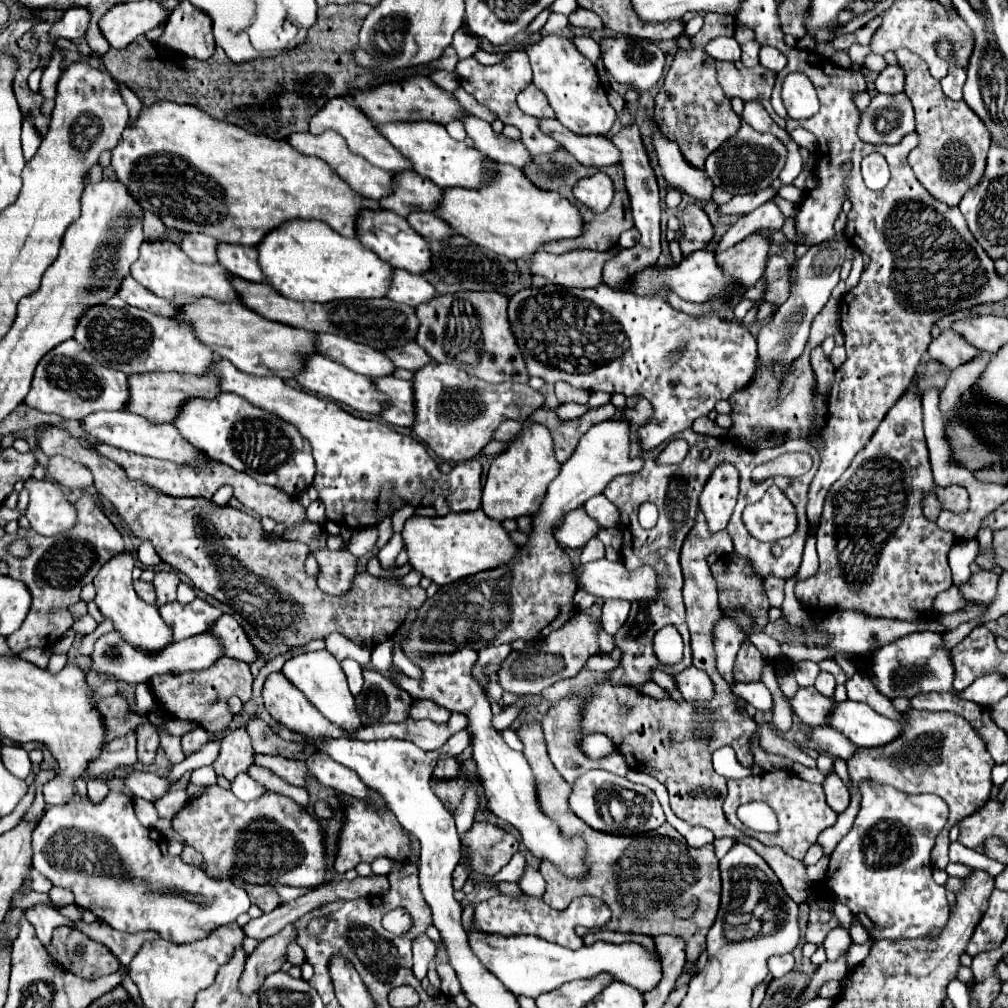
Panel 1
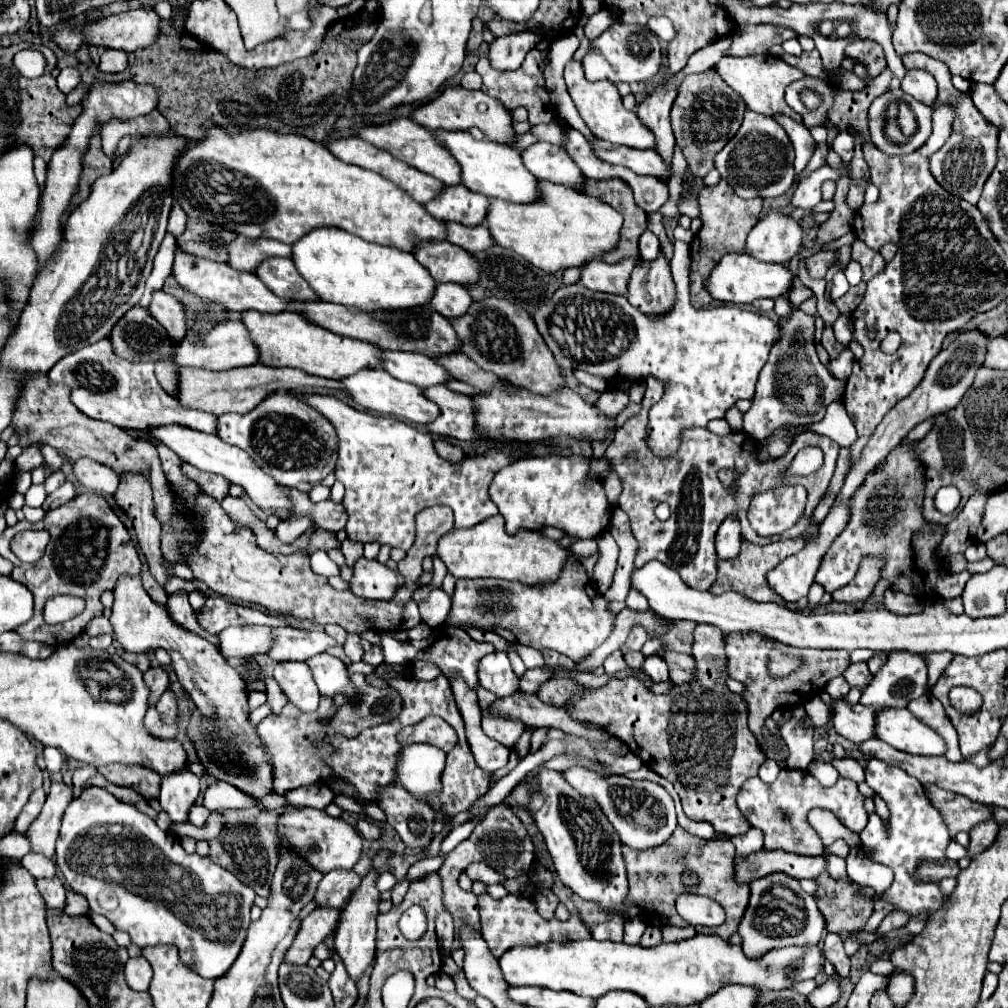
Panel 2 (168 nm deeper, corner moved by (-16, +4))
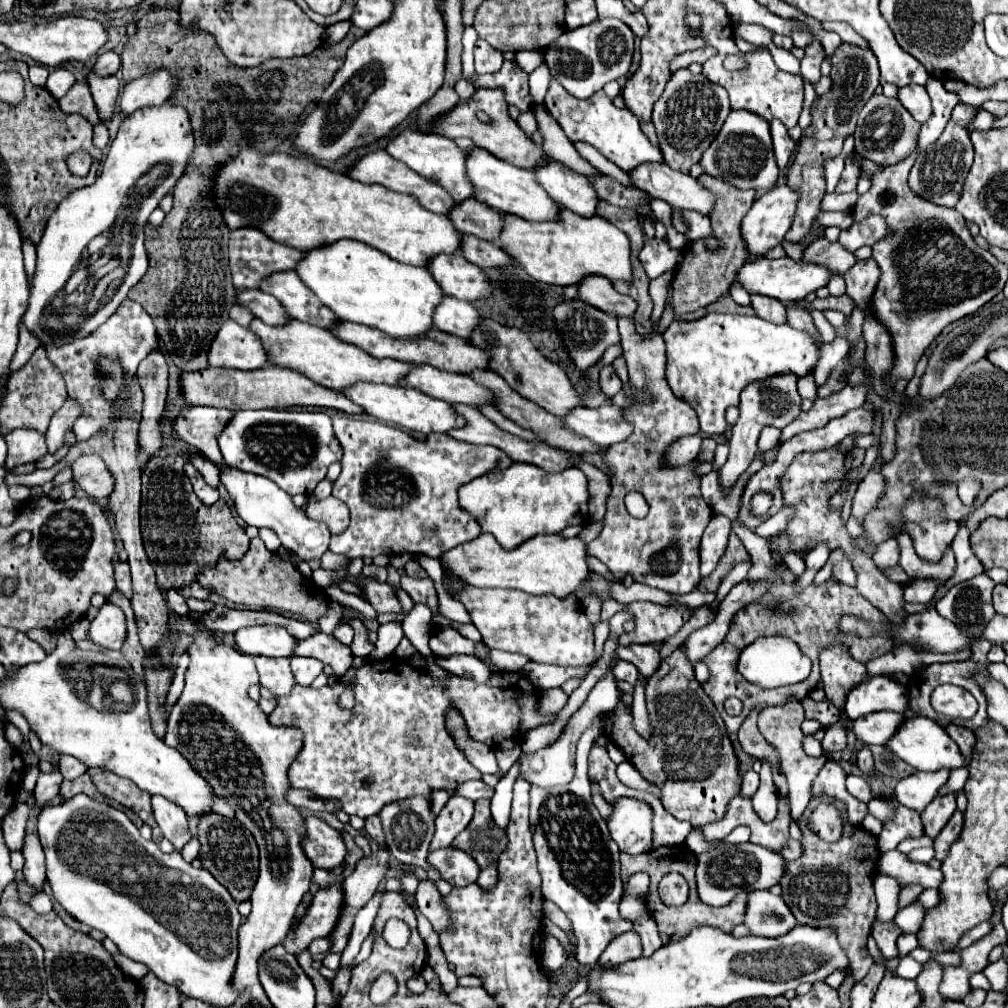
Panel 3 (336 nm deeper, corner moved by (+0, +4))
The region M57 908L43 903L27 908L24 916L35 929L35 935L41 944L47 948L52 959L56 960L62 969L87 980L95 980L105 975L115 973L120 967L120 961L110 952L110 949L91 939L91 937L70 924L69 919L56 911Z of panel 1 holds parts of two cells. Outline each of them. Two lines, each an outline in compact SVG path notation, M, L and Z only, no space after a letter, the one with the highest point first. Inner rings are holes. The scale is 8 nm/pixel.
M41 903L27 908L24 912L29 924L32 924L33 929L35 929L36 937L40 939L41 944L44 944L45 947L48 946L56 927L70 924L69 919L61 915L56 909Z
M71 924L56 927L46 948L62 969L87 980L115 973L121 964L106 945Z

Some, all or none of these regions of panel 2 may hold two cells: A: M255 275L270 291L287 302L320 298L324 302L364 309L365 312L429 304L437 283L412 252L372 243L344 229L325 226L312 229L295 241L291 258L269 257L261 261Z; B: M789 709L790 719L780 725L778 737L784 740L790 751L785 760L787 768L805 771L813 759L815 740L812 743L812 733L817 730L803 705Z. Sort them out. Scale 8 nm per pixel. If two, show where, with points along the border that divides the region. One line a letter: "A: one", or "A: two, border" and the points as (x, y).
A: two, border (291, 258), (297, 272), (307, 282), (317, 297)
B: one

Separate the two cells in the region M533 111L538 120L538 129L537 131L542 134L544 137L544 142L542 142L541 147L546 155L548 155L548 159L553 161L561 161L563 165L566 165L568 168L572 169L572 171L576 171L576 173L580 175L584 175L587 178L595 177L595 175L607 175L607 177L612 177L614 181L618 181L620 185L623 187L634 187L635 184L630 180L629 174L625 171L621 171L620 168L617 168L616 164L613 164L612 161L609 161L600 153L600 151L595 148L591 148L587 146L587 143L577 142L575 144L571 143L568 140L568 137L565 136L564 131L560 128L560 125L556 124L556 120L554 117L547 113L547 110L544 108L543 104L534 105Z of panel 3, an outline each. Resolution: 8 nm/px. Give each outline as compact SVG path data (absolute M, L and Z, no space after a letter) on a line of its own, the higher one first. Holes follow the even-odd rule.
M543 104L534 105L533 111L538 120L537 131L544 137L541 147L548 159L553 161L561 161L572 171L587 178L599 175L598 170L586 159L580 156L580 153L575 149L574 144L568 140L560 125L556 124L554 117L547 113Z
M577 142L574 144L575 149L580 153L580 156L590 162L592 166L598 170L599 174L607 175L607 177L612 177L614 181L618 181L623 187L634 187L635 184L630 180L629 174L625 171L621 171L617 168L616 164L609 161L600 153L600 151L595 148L587 146L587 143Z

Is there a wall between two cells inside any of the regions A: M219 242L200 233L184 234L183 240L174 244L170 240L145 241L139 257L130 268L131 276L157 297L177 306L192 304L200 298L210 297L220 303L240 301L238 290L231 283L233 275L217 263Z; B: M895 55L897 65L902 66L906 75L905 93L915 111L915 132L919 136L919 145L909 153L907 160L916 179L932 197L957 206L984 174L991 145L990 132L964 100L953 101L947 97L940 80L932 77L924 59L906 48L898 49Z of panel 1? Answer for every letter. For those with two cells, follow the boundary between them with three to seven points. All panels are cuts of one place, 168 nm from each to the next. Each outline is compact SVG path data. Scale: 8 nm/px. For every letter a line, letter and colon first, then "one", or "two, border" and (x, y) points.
A: two, border (176, 244), (196, 262), (216, 263)
B: one

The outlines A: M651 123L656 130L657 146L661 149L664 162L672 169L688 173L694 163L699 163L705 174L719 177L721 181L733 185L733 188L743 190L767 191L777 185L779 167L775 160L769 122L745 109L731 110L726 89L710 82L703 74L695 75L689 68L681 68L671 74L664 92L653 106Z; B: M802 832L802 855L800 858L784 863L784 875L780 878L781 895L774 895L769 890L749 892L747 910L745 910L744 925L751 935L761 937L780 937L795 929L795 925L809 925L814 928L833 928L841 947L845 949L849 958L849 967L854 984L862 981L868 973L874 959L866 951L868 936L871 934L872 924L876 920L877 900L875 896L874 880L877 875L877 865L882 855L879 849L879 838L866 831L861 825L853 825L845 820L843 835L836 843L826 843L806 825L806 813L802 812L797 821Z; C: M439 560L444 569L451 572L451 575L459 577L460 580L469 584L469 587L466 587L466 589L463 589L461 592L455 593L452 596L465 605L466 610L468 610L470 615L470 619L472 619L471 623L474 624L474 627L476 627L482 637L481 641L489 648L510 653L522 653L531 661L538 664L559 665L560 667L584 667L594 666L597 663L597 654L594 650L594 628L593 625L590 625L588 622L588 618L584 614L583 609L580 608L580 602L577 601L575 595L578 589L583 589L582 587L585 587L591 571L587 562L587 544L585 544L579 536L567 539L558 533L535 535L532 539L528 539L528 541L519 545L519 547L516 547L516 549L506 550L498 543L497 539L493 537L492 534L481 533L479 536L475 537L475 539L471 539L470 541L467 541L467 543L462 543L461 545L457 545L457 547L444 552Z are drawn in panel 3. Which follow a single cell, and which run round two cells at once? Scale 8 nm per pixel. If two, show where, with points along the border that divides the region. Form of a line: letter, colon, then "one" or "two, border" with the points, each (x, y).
A: two, border (731, 110), (709, 145), (701, 154), (699, 162)
B: two, border (780, 895), (789, 909), (799, 923)
C: two, border (469, 586), (513, 588), (530, 594), (552, 593), (560, 599), (574, 594)

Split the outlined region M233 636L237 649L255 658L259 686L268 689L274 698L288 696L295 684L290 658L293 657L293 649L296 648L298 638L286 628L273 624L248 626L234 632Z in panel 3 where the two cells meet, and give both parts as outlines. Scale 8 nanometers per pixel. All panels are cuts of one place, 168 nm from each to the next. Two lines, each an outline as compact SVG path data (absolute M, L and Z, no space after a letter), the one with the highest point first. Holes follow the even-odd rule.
M273 624L248 626L234 632L233 636L237 649L253 658L292 658L299 641L286 628Z
M257 656L255 667L258 684L265 687L274 698L288 696L295 684L290 658Z

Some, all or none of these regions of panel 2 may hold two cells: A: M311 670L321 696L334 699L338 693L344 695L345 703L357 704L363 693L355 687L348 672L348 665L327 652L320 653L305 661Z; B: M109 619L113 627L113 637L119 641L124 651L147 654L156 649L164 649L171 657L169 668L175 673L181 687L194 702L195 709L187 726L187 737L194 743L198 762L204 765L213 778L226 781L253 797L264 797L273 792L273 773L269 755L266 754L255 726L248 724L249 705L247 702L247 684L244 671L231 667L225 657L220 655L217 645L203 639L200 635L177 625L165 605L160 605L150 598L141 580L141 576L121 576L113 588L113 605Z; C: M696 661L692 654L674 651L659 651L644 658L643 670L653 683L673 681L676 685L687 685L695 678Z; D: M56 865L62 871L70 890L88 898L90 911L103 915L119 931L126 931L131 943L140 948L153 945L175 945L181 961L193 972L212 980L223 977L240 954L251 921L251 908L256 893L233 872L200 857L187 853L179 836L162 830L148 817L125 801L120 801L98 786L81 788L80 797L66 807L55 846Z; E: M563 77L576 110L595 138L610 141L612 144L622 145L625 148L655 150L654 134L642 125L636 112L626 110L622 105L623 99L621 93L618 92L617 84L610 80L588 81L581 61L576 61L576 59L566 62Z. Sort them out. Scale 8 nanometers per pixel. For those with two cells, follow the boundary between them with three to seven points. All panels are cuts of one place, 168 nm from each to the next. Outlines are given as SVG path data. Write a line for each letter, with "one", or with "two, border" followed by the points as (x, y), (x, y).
A: one
B: one
C: two, border (657, 654), (667, 665), (670, 679)
D: one
E: one

